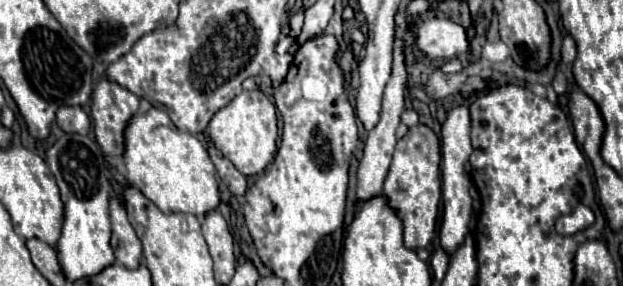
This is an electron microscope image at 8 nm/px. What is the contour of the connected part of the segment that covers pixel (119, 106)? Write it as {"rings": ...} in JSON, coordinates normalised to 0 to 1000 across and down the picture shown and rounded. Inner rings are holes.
{"rings":[[[164,280],[148,322],[148,420],[154,490],[170,545],[199,538],[199,462],[212,406],[222,392],[222,336],[202,308]]]}

